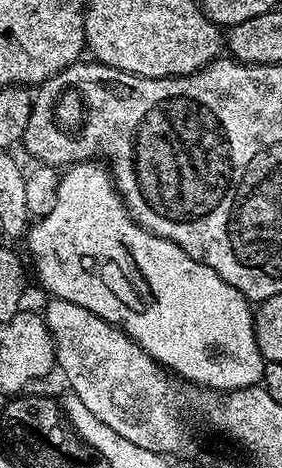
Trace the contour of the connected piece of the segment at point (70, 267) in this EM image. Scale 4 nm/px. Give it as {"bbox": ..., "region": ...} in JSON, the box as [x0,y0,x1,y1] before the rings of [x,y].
{"bbox":[26,161,266,393],"region":[[[81,161],[73,163],[63,172],[60,184],[56,187],[56,204],[44,215],[44,220],[40,224],[33,226],[26,236],[28,251],[32,254],[32,263],[36,266],[36,275],[40,278],[40,283],[49,291],[48,295],[57,299],[65,299],[80,305],[83,309],[88,309],[98,317],[104,318],[108,323],[114,324],[120,330],[125,331],[140,348],[155,359],[161,367],[167,369],[171,374],[187,381],[189,384],[197,383],[200,387],[213,387],[216,393],[227,393],[237,391],[243,387],[257,386],[264,377],[264,365],[266,360],[260,355],[258,341],[254,333],[254,307],[241,291],[234,289],[234,285],[226,285],[210,265],[202,265],[190,257],[178,245],[150,233],[142,225],[138,225],[128,214],[115,183],[112,181],[111,174],[104,168],[99,167],[96,161]]]}

